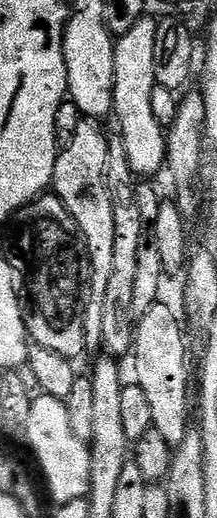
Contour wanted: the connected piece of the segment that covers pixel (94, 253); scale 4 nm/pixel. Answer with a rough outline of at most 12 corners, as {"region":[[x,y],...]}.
{"region":[[77,124],[58,151],[53,193],[73,216],[91,281],[85,347],[103,344],[113,272],[108,135]]}

